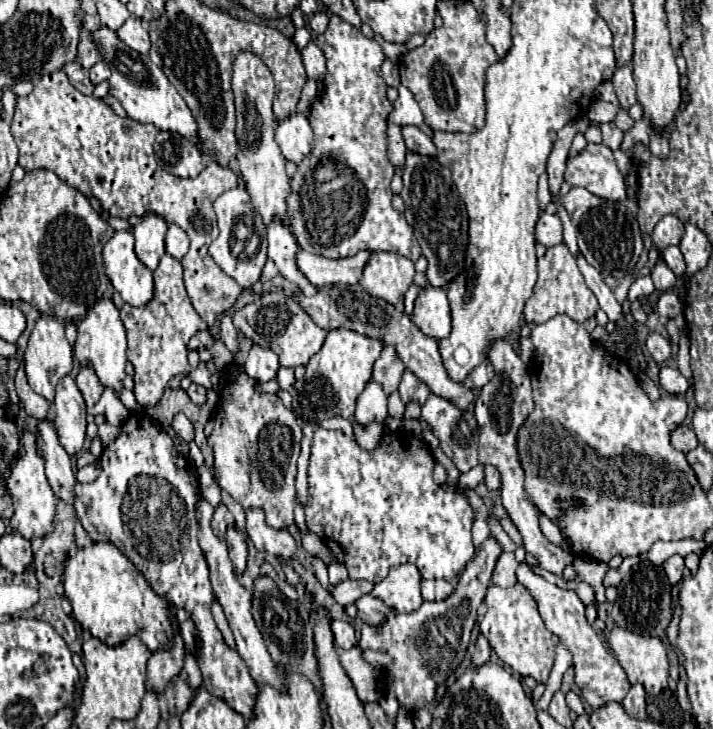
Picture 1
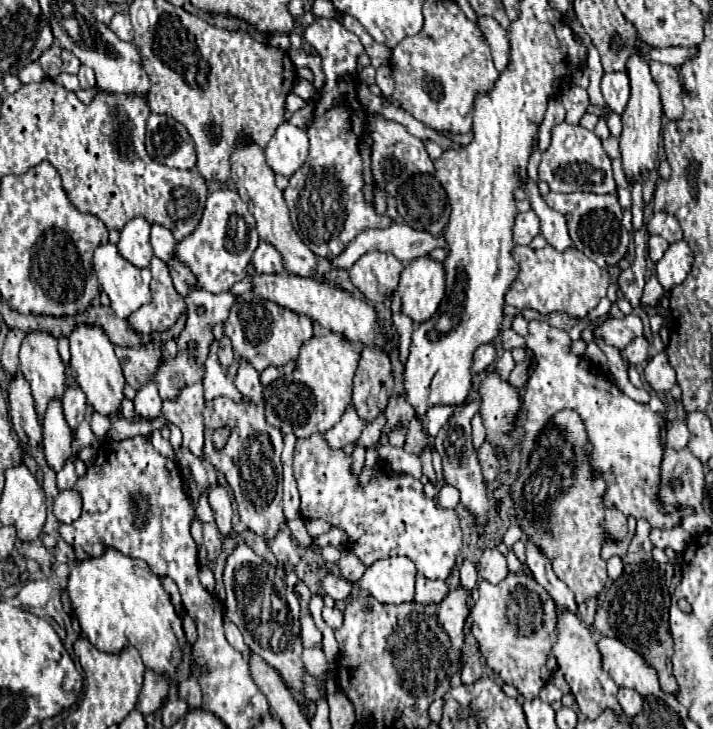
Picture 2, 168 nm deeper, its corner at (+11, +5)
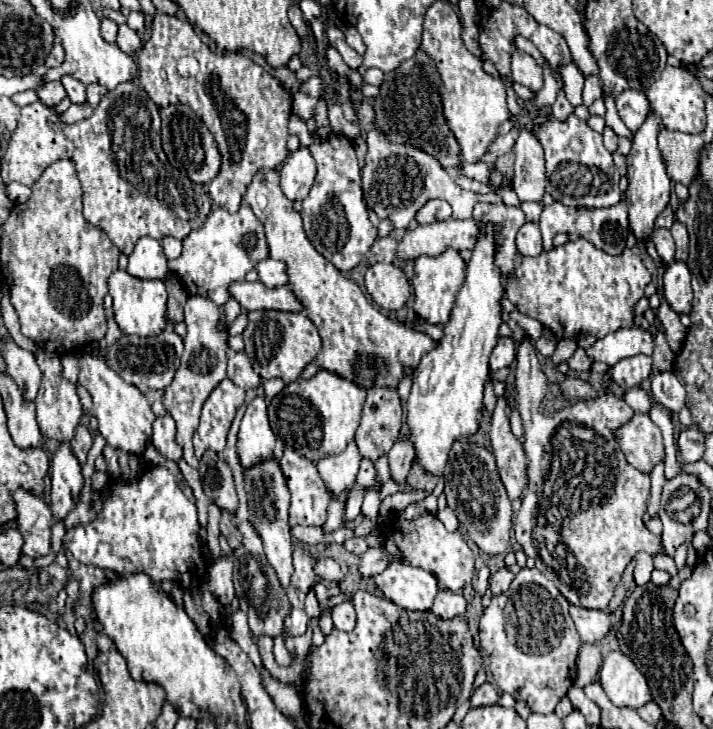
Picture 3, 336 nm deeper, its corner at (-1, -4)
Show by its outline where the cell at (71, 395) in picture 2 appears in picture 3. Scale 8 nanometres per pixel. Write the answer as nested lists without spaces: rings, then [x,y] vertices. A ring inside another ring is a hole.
[[[78,426],[76,428],[76,432],[74,432],[74,438],[72,438],[72,450],[74,450],[74,454],[76,454],[76,458],[80,460],[80,464],[84,464],[86,462],[86,454],[88,454],[88,450],[92,448],[92,432],[86,428],[86,426]]]

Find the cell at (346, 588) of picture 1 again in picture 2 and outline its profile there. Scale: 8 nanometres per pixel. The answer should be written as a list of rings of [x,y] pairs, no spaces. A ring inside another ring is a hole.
[[[348,549],[342,551],[342,557],[338,561],[338,569],[340,569],[340,575],[348,581],[360,581],[360,577],[366,571],[364,563],[360,563],[360,559],[356,559],[356,555],[352,555],[352,551],[348,551]]]

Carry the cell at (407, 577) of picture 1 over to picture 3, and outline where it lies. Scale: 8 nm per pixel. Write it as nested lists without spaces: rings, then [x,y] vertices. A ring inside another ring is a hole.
[[[392,562],[382,574],[374,576],[384,598],[404,610],[430,610],[438,592],[436,578],[422,568]]]

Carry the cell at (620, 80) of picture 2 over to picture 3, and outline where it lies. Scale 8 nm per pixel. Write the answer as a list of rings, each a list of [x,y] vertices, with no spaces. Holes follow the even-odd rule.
[[[628,88],[616,96],[616,108],[618,108],[620,118],[632,132],[636,132],[642,126],[642,122],[646,120],[648,112],[650,112],[646,94],[642,90],[632,90],[632,88]]]

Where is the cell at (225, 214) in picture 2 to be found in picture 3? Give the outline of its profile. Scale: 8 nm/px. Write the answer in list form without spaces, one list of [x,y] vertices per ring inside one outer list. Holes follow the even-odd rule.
[[[242,204],[238,212],[228,212],[224,208],[214,208],[204,228],[190,232],[182,240],[182,256],[168,262],[170,272],[174,272],[182,284],[186,286],[188,294],[198,294],[214,300],[216,304],[226,304],[230,296],[230,284],[242,282],[244,276],[256,268],[256,264],[268,258],[268,242],[264,234],[262,222],[254,216],[248,204]]]

